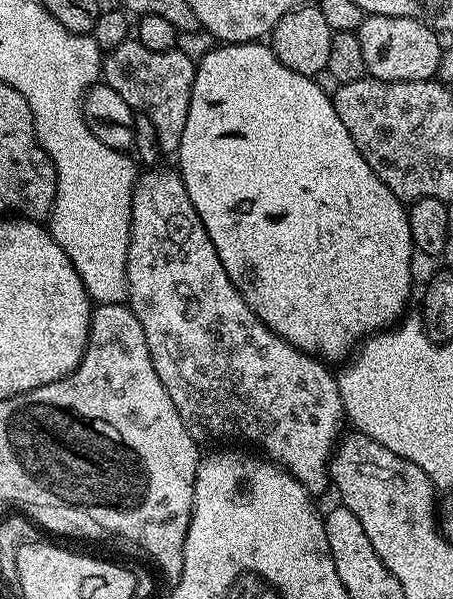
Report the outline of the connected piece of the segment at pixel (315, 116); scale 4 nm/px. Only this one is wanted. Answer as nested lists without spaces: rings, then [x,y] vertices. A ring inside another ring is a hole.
[[[264,42],[213,46],[205,56],[196,60],[189,112],[186,124],[181,127],[182,141],[177,147],[175,158],[183,185],[191,197],[191,205],[195,205],[203,221],[203,229],[207,229],[207,237],[211,237],[211,245],[215,245],[219,261],[223,261],[223,269],[227,269],[227,277],[231,277],[235,289],[239,289],[243,301],[247,301],[247,305],[275,334],[294,343],[299,350],[325,361],[344,360],[366,337],[386,330],[391,321],[400,320],[406,314],[405,306],[413,291],[415,248],[408,230],[409,212],[406,204],[395,197],[395,193],[391,193],[391,189],[379,181],[371,165],[367,165],[363,153],[359,153],[355,141],[351,141],[343,121],[339,121],[339,113],[335,113],[330,92],[325,92],[317,82],[316,78],[295,73],[295,69],[287,69],[287,65],[275,57],[272,46]]]

